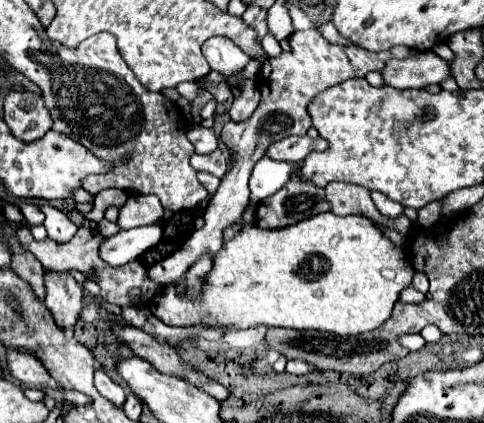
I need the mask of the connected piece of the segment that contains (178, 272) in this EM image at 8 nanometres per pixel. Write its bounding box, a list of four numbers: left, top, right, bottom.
[148,30,410,286]

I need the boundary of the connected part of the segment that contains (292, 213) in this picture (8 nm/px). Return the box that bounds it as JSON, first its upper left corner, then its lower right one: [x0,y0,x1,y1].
[256,170,328,228]

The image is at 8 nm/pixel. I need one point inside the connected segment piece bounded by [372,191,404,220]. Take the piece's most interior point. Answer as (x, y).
(389, 208)

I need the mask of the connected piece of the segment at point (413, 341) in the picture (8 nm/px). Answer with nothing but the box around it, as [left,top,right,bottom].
[400,334,426,350]

